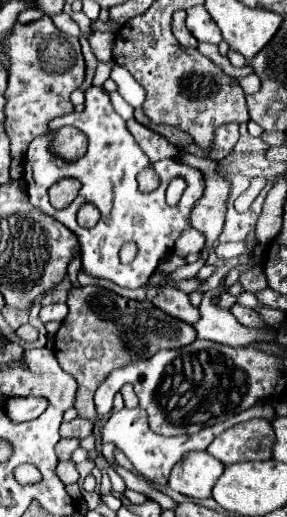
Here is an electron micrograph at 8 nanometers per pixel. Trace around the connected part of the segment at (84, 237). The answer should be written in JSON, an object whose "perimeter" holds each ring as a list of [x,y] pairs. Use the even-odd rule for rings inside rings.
{"perimeter":[[[90,87],[86,91],[86,109],[82,113],[56,117],[52,123],[48,123],[48,133],[36,137],[26,153],[30,203],[40,211],[44,211],[46,215],[54,217],[56,221],[60,221],[62,225],[66,225],[78,237],[82,271],[94,277],[110,279],[116,285],[128,289],[144,287],[152,277],[160,257],[164,257],[164,253],[170,253],[174,249],[174,241],[180,237],[184,229],[190,229],[188,215],[204,191],[202,173],[198,169],[182,165],[174,159],[162,159],[152,165],[160,177],[160,187],[152,193],[140,193],[136,175],[148,165],[150,161],[146,153],[140,149],[140,145],[128,131],[126,121],[114,111],[108,93],[102,87]],[[64,125],[74,125],[88,137],[88,151],[84,157],[68,161],[58,155],[52,155],[50,151],[52,133]],[[64,177],[78,179],[82,183],[82,189],[78,193],[78,199],[74,199],[66,209],[58,211],[48,203],[48,187],[52,187],[56,181]],[[174,177],[182,177],[186,181],[186,189],[182,193],[180,203],[176,207],[170,207],[166,203],[164,193]],[[84,201],[94,203],[102,213],[100,221],[92,229],[84,229],[76,223],[76,211]],[[126,241],[134,241],[138,245],[138,255],[130,265],[122,265],[118,259],[118,251]]]}

